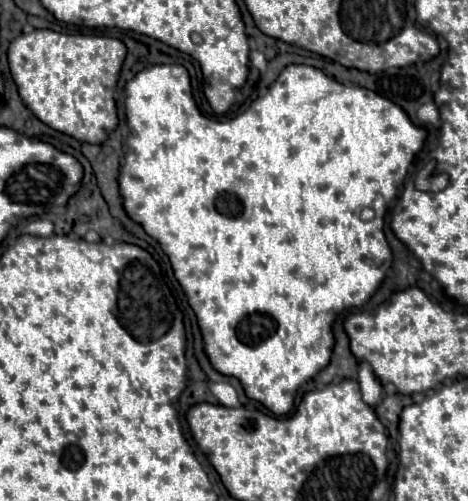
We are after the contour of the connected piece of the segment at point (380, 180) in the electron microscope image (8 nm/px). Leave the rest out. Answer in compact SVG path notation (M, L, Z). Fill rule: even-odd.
M161 64L161 66L149 66L149 68L145 68L145 70L141 70L131 82L127 82L125 94L127 94L127 98L125 98L125 106L127 106L127 124L131 126L131 132L133 132L133 134L131 134L131 138L129 138L129 142L127 142L129 148L131 148L131 152L125 154L125 164L121 166L121 174L119 174L119 188L121 188L121 196L123 196L123 200L125 200L123 206L125 206L127 214L129 214L135 222L139 222L139 224L145 228L147 234L151 234L155 240L159 240L161 246L163 246L163 250L165 250L165 254L169 256L171 266L173 266L173 272L175 272L179 284L183 286L183 290L185 290L185 294L187 294L187 300L189 300L191 308L193 308L195 314L197 314L197 322L199 322L201 332L203 332L205 352L207 352L211 364L215 366L215 370L219 370L219 372L225 374L225 376L235 376L235 378L239 378L239 382L241 382L243 388L245 388L245 394L247 394L249 398L253 398L253 400L265 404L273 414L277 414L277 416L289 414L291 408L293 408L293 400L295 400L297 388L299 388L303 382L307 382L309 378L313 378L317 372L321 372L321 370L329 364L329 360L331 360L333 346L335 346L335 338L333 338L333 322L335 322L339 310L343 312L343 310L347 310L347 308L363 306L363 304L375 294L375 290L379 288L379 284L381 284L383 278L385 278L387 268L389 268L391 262L393 262L393 252L391 252L391 248L389 248L389 244L387 244L387 240L385 240L385 234L383 234L385 200L389 200L389 196L383 198L383 192L387 190L387 194L389 194L389 190L397 190L397 188L403 184L411 160L415 158L415 154L421 150L421 146L423 146L423 142L425 142L427 130L425 130L423 126L415 126L415 124L411 122L411 118L407 116L407 112L405 112L401 106L397 106L395 102L391 102L391 100L387 100L387 98L375 94L373 90L367 90L367 88L361 88L361 86L345 86L345 84L337 82L335 78L325 76L319 68L303 66L303 64L291 64L291 66L287 66L287 68L277 76L277 80L271 84L269 92L267 92L263 98L257 98L257 100L249 106L247 112L243 112L241 116L237 116L237 118L233 118L233 120L227 120L227 122L215 122L215 120L209 120L209 118L205 118L205 116L199 112L199 108L197 108L197 104L195 104L195 100L193 100L193 92L191 92L189 72L187 72L183 66L179 66L179 64L169 64L169 66ZM363 208L373 208L373 210L375 210L375 218L369 220L369 222L361 220L361 210L363 210Z

